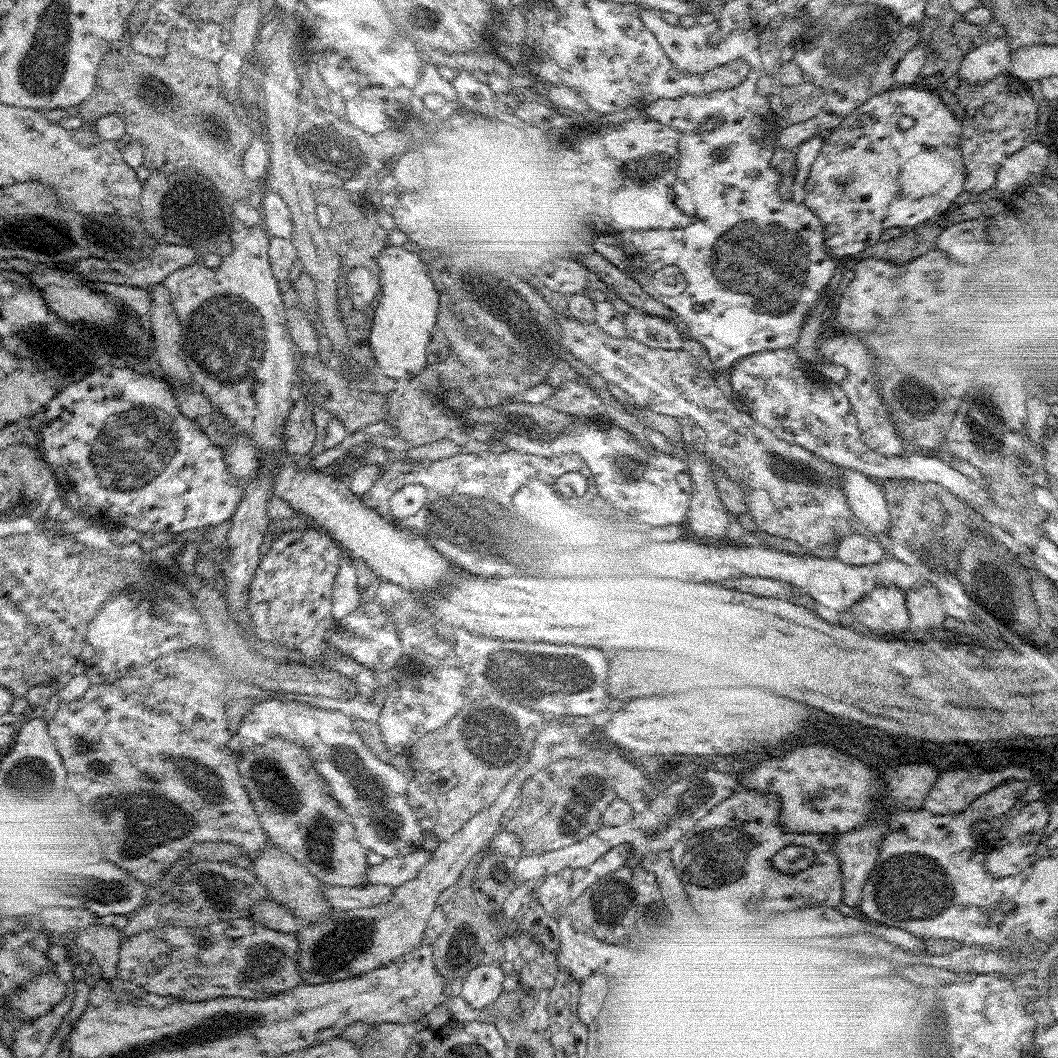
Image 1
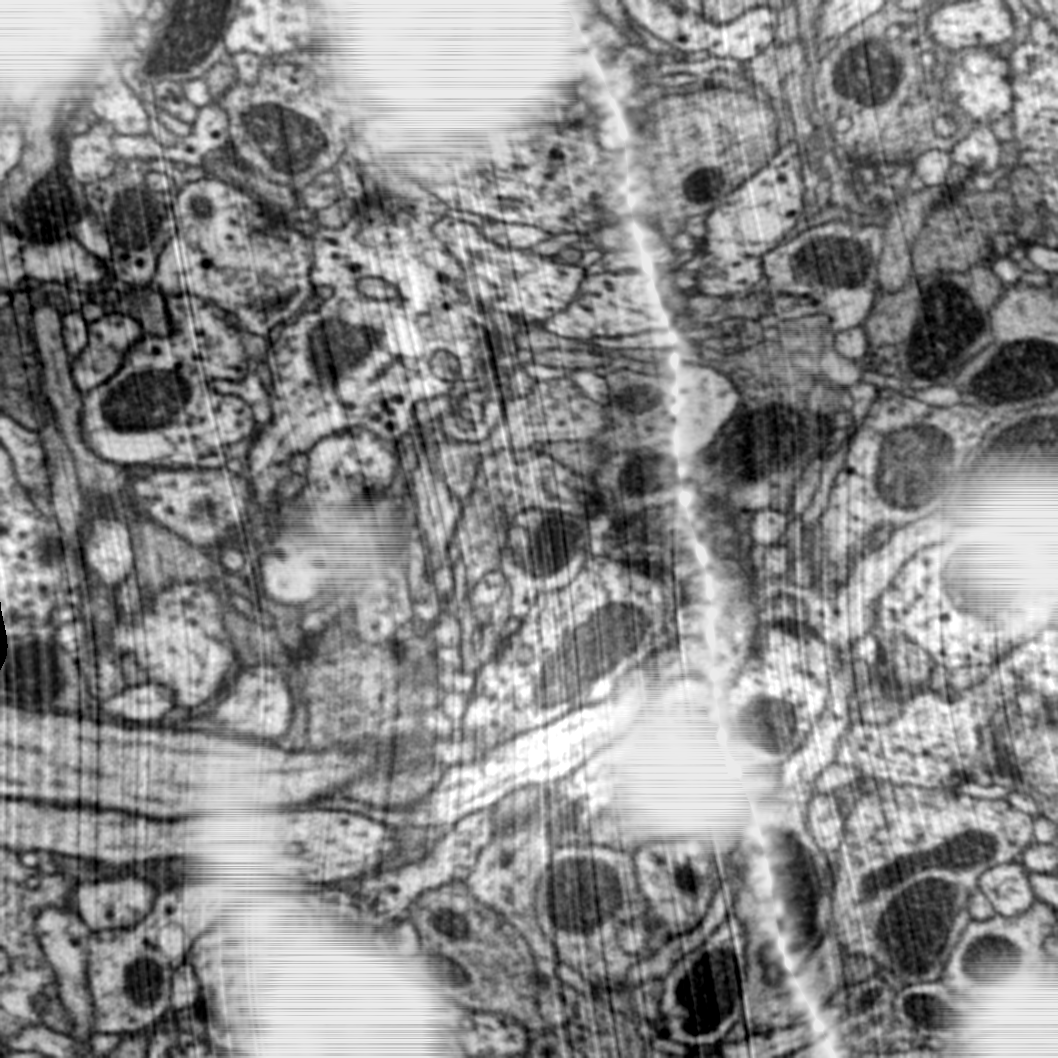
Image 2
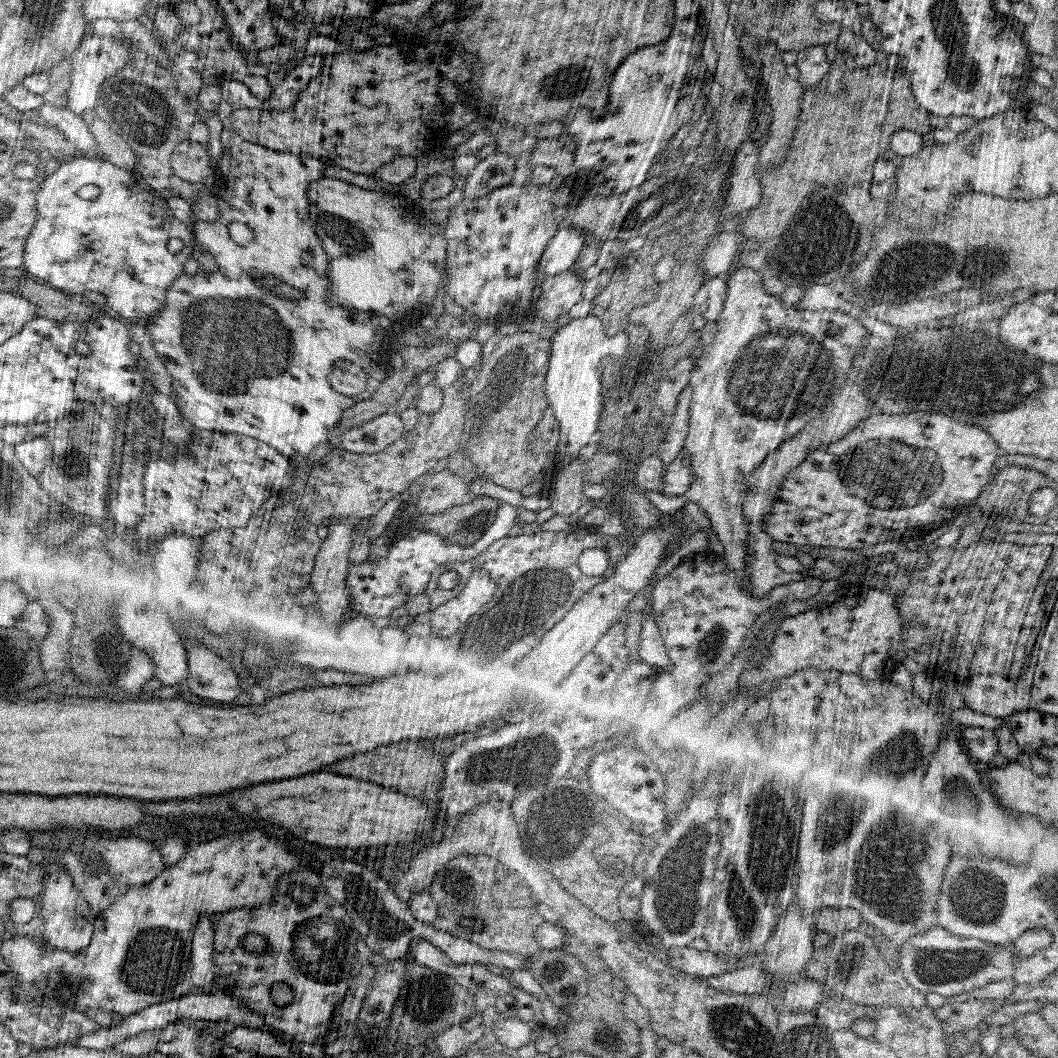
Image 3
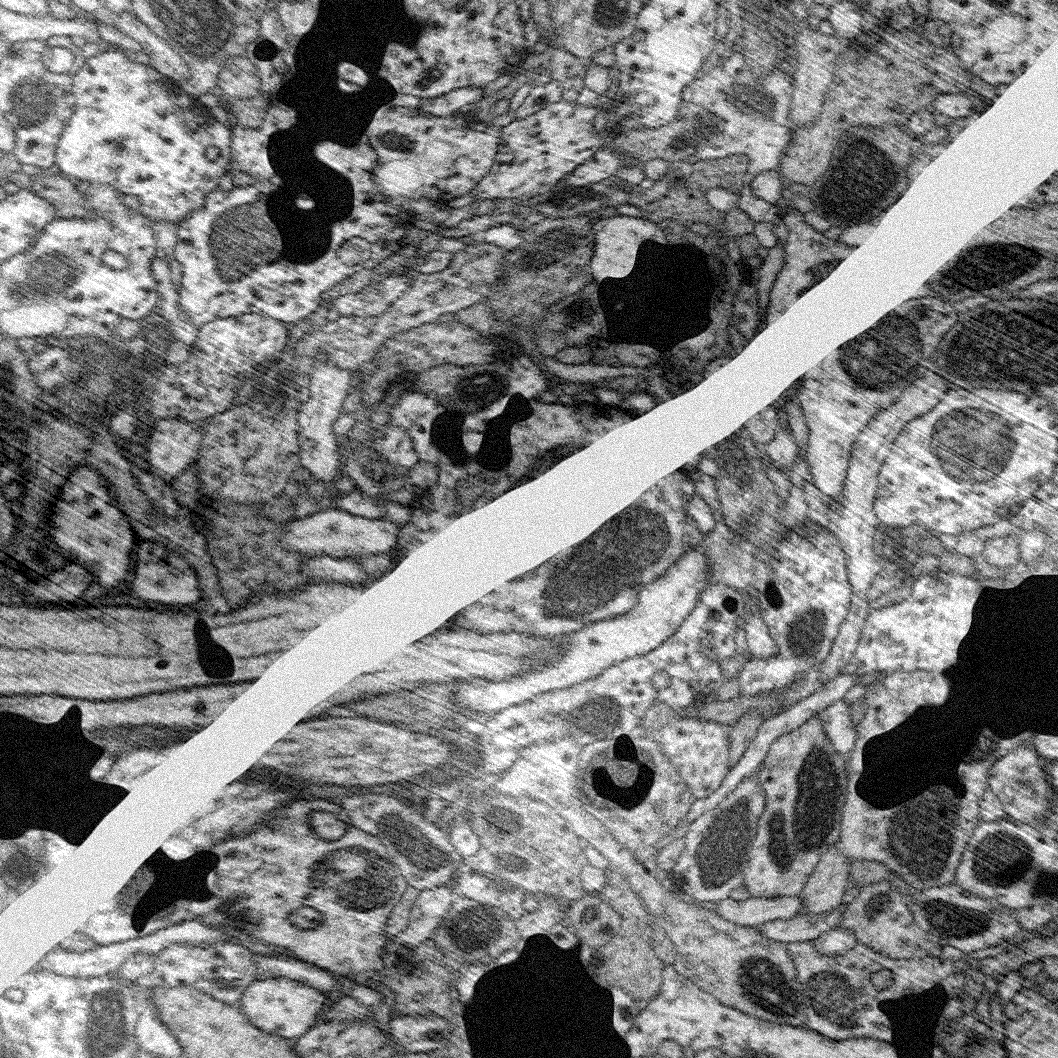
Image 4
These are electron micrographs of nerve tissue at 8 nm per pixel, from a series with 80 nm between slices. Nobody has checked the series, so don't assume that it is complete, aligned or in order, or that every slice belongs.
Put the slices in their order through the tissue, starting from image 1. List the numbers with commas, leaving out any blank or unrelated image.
1, 3, 4, 2

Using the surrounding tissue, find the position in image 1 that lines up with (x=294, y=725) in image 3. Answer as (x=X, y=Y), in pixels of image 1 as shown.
(x=797, y=643)

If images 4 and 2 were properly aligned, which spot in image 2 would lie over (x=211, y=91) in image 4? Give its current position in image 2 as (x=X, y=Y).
(x=299, y=206)

